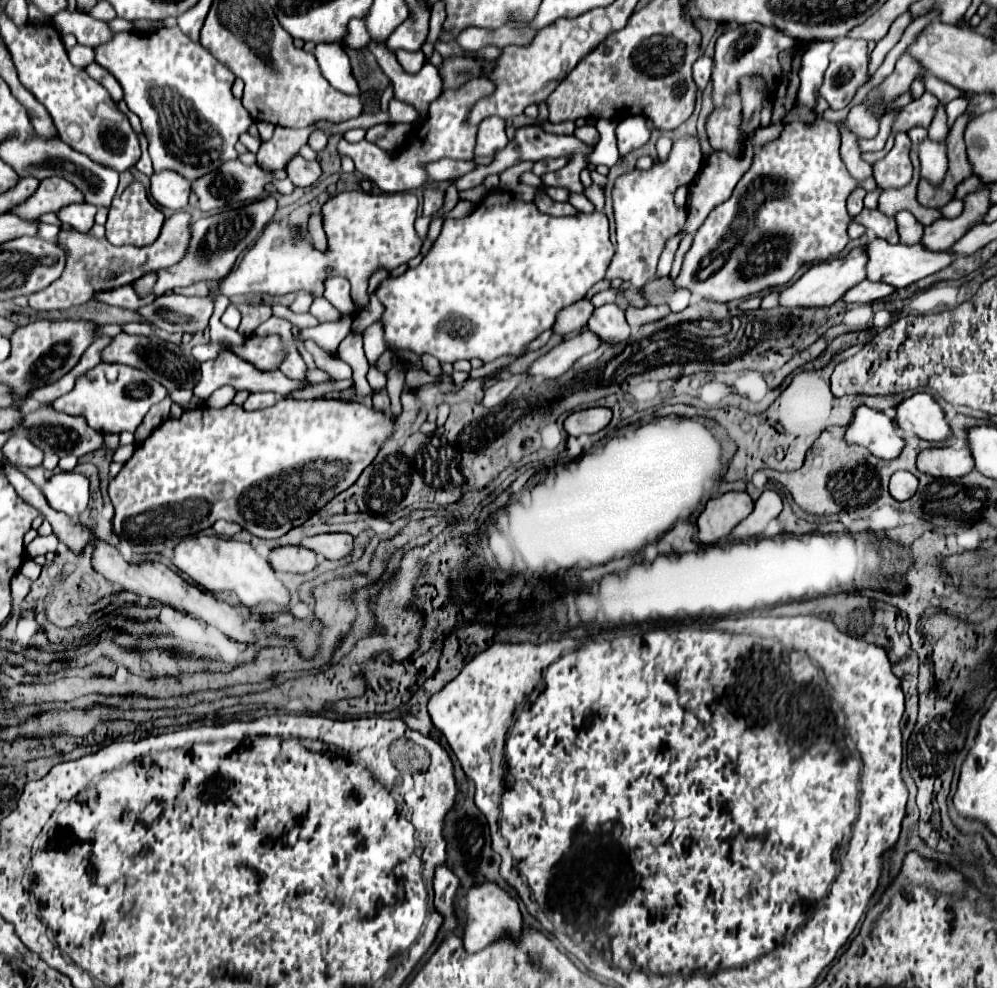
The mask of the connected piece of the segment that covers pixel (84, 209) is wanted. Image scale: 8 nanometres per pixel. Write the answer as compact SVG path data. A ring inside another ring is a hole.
M77 204L77 206L67 206L57 212L57 218L61 222L67 222L79 232L89 232L95 224L95 212L97 208L91 204Z

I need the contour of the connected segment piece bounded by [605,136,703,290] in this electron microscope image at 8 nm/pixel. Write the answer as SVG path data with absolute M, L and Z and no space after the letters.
M683 136L673 144L673 150L667 160L649 170L633 170L617 178L613 186L613 208L617 222L617 250L613 262L607 270L609 280L623 278L631 282L635 290L639 290L647 280L651 280L657 272L659 256L665 248L665 242L671 236L677 236L687 222L687 210L673 204L673 194L677 186L689 184L699 168L701 168L703 152L699 146L699 138Z

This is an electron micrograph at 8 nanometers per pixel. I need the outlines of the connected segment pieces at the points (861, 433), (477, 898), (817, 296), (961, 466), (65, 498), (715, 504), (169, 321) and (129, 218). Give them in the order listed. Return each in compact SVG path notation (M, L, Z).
M867 406L855 408L853 418L845 426L845 442L859 444L873 456L885 460L899 456L899 450L903 448L901 432L895 428L893 420Z
M495 882L471 886L465 900L467 900L467 906L465 906L467 922L463 928L463 948L467 952L479 952L481 948L485 948L487 944L491 944L493 940L497 940L503 934L513 934L515 938L521 934L523 920L521 920L517 900L513 896L509 896L509 892L503 890L501 886L497 886Z
M859 246L853 248L847 256L843 258L835 258L831 262L819 262L813 264L793 286L785 288L781 292L781 300L779 304L783 308L795 308L795 306L831 306L833 302L839 300L839 296L843 298L843 294L847 290L851 290L853 286L857 286L859 282L863 282L867 278L867 248Z
M951 446L941 448L925 448L917 454L917 468L923 474L931 474L937 478L959 478L973 470L971 452L967 448L955 450Z
M59 472L53 474L41 488L51 508L69 514L71 518L79 516L89 504L89 480L77 472Z
M725 492L717 498L711 498L697 518L699 540L703 544L719 542L735 524L751 514L751 508L753 500L747 492Z
M161 296L153 304L139 308L151 324L167 332L199 332L205 330L213 314L213 300L197 296Z
M133 182L121 196L115 196L113 204L111 204L111 210L109 210L109 218L107 218L107 240L115 246L125 246L125 244L131 244L131 246L147 246L147 244L153 244L155 238L159 236L159 230L163 226L163 212L157 210L149 198L147 198L147 192L145 188L139 184L139 182Z

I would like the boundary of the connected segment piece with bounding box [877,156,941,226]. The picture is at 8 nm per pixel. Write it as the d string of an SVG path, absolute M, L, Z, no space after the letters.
M913 156L913 178L909 184L905 184L903 188L891 188L891 190L883 190L877 202L877 210L881 210L887 216L895 216L895 212L901 210L909 210L921 224L931 224L931 220L935 216L941 216L937 210L929 210L925 206L921 206L915 200L915 192L917 192L917 178L919 178L919 160L917 156Z

